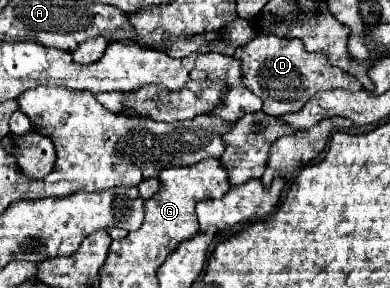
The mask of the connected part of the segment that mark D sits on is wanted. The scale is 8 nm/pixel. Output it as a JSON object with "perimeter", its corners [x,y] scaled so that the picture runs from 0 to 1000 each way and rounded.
{"perimeter":[[[662,115],[646,135],[646,149],[636,149],[636,163],[615,163],[615,177],[605,177],[600,198],[621,212],[626,295],[636,295],[636,309],[646,309],[646,323],[677,351],[672,385],[682,399],[713,406],[723,392],[764,385],[805,323],[831,309],[928,309],[913,267],[882,253],[867,233],[851,233],[836,191],[779,177],[779,149],[769,149],[769,135],[718,135],[713,122]]]}

